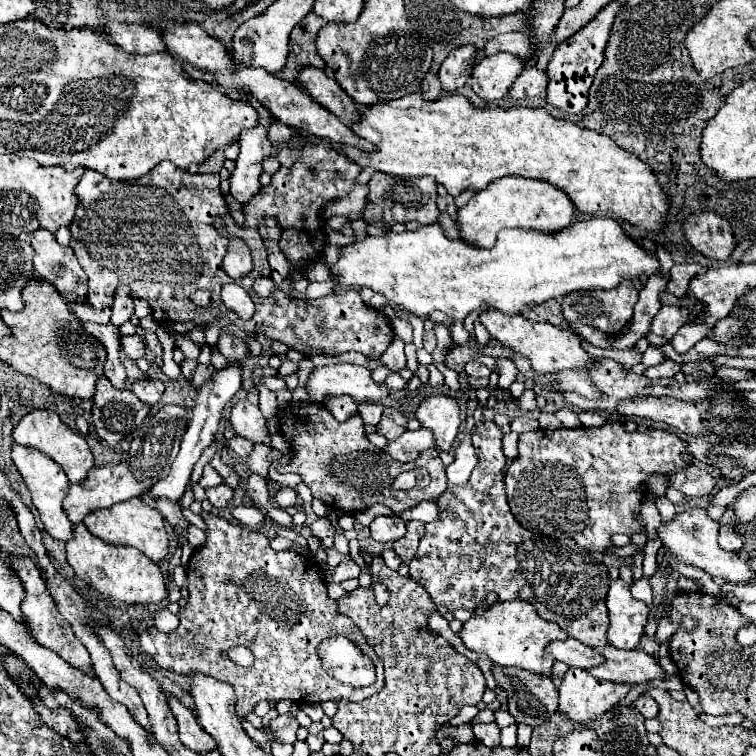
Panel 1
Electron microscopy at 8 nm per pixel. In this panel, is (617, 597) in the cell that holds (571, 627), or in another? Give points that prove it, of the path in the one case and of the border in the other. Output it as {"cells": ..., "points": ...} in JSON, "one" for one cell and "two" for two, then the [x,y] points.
{"cells":"two","points":[[609,645],[607,639],[607,631],[609,628],[609,614],[607,611],[605,601],[612,581]]}

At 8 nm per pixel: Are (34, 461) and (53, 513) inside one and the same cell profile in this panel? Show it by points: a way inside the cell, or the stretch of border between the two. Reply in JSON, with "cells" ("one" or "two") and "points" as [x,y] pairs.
{"cells":"one","points":[[40,487]]}

